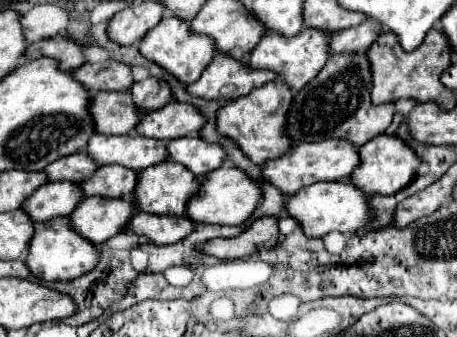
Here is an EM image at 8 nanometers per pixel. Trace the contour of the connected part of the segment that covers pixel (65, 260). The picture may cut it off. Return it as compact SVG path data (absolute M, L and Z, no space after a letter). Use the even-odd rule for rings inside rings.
M55 217L47 223L35 223L35 233L29 241L29 253L25 265L29 271L43 281L71 281L89 273L99 261L99 251L93 243L75 233L67 217Z

